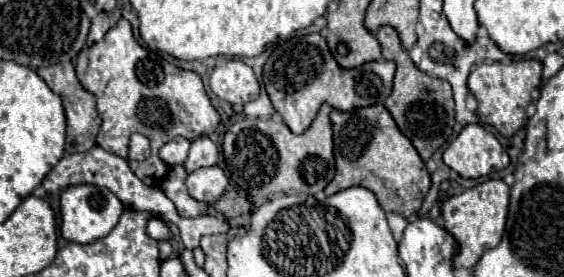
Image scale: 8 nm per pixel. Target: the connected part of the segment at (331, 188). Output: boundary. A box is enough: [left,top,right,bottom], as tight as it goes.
[324,106,430,218]

